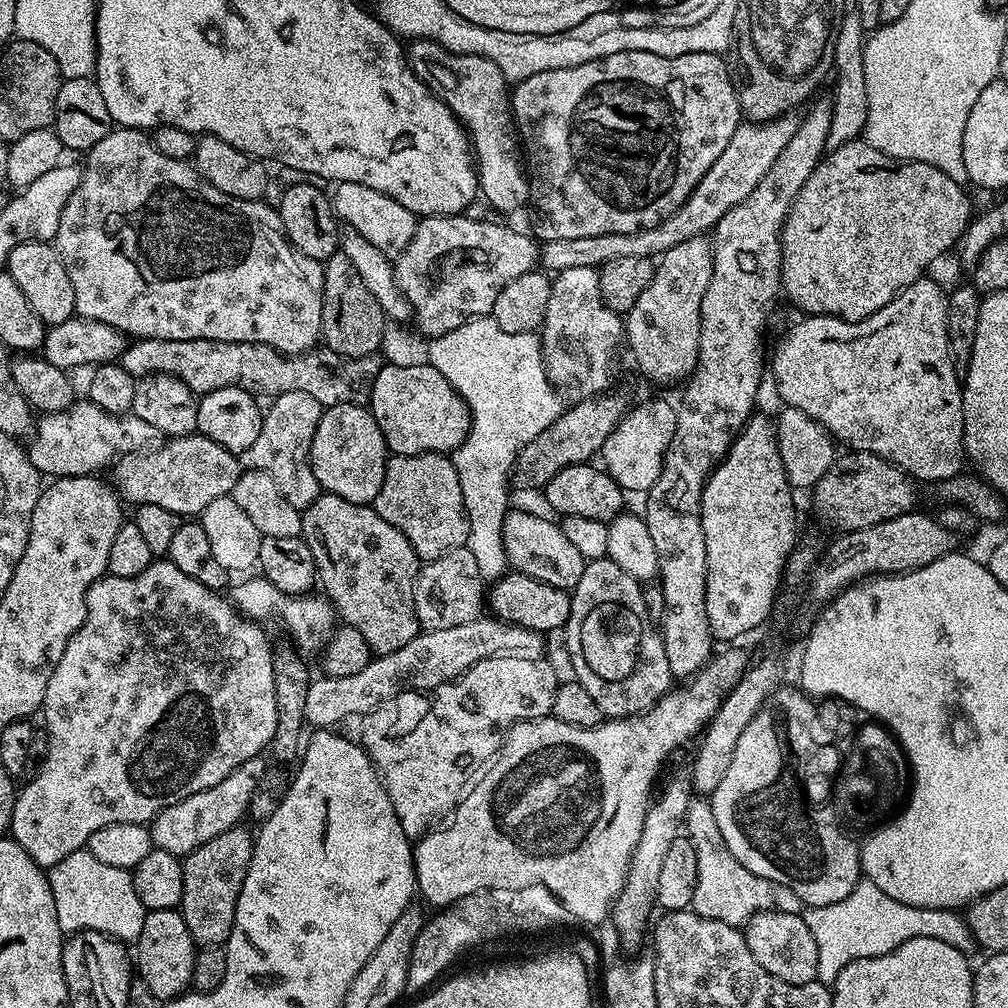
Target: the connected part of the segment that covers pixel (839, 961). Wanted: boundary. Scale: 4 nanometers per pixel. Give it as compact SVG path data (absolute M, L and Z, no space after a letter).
M867 878L861 879L854 890L842 898L842 902L817 908L805 907L802 915L806 926L810 926L810 934L814 934L814 943L818 945L816 979L829 986L850 962L890 954L890 950L902 946L902 942L910 942L910 938L938 938L938 942L946 942L965 954L971 953L971 948L974 948L970 926L959 911L894 902L890 894L882 894L882 890L878 890L878 886Z

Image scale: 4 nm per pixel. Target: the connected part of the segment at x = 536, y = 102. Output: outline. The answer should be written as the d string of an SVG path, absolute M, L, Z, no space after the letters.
M626 50L604 56L600 60L582 62L573 68L542 70L542 74L530 74L530 78L519 81L511 89L510 103L512 118L516 121L516 131L522 141L526 164L530 169L531 235L537 241L547 242L558 238L586 238L598 234L630 234L640 228L647 228L657 219L658 214L679 210L688 195L696 189L700 179L708 173L710 166L718 162L718 154L726 150L730 138L734 138L734 130L742 123L734 76L730 71L729 61L727 64L724 59L719 52L659 56L642 50Z

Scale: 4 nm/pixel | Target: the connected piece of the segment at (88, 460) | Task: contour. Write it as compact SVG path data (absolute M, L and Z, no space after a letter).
M81 398L60 412L43 413L35 425L32 445L27 445L26 451L41 477L91 476L103 473L104 467L107 469L121 456L151 449L156 439L158 433L150 422L142 422L142 418L131 414L107 412L91 400Z

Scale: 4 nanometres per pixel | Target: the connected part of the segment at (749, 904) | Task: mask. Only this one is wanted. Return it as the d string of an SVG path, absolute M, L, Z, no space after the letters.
M693 799L683 823L686 825L687 839L692 841L698 858L698 882L694 886L691 911L697 912L702 918L743 926L751 916L767 912L773 907L772 881L746 870L746 866L742 866L742 862L730 854L722 838L722 830L718 830L718 822L714 822L714 810L707 799Z

